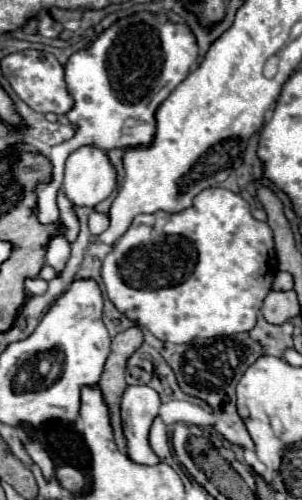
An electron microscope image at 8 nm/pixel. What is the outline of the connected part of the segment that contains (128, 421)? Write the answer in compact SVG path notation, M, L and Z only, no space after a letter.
M134 385L122 397L122 427L128 439L128 455L142 465L158 465L160 459L148 445L148 431L158 415L160 395L150 385Z

